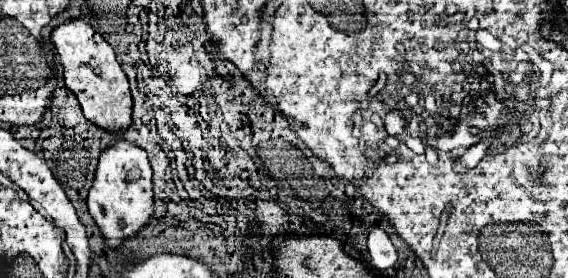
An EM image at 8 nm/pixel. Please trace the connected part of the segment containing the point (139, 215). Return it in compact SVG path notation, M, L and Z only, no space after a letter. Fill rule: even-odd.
M116 141L100 155L96 169L94 185L88 193L88 209L100 227L102 237L110 249L120 249L122 241L134 237L144 229L154 213L154 195L152 195L152 167L148 163L146 151L136 147L130 141Z

